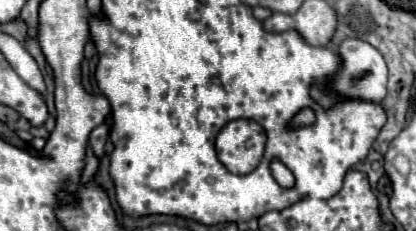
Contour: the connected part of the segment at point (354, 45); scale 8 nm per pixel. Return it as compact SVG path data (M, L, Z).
M347 38L347 40L343 40L343 44L339 46L337 52L343 60L343 68L339 70L339 74L335 76L335 80L331 82L331 86L327 90L313 88L311 96L323 108L331 108L335 104L335 100L339 100L339 98L357 98L357 100L381 102L387 94L387 64L385 64L383 56L379 54L379 50L375 50L371 44L367 44L359 38Z

